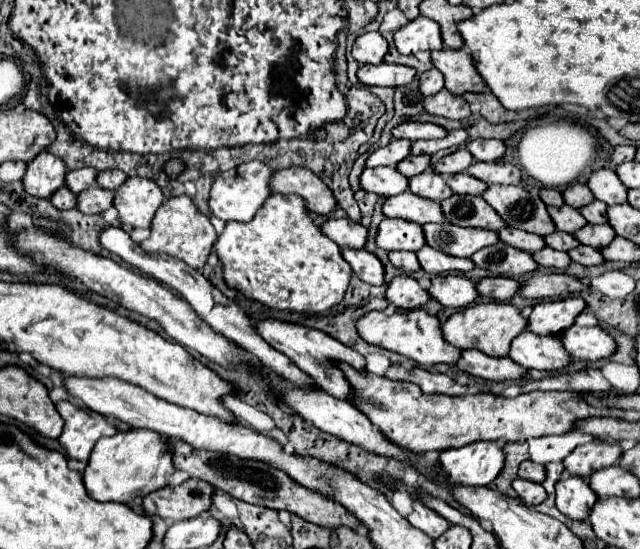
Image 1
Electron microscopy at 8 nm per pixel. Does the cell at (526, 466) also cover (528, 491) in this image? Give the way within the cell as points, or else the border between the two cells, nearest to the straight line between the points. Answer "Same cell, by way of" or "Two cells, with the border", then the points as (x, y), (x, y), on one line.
Two cells, with the border (518, 476), (521, 479), (526, 479), (535, 483), (542, 484)

